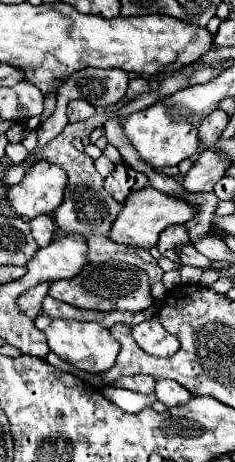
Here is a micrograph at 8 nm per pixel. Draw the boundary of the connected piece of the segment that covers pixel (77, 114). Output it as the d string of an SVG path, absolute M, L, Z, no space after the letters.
M72 100L68 104L68 124L74 124L74 122L80 122L80 120L88 120L96 114L96 110L86 102L86 100Z

